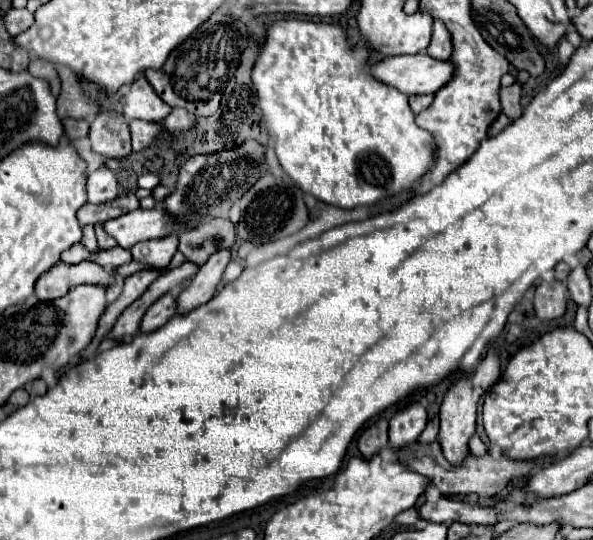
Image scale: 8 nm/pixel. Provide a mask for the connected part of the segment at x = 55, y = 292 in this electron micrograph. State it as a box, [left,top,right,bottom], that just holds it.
[36,261,116,301]

